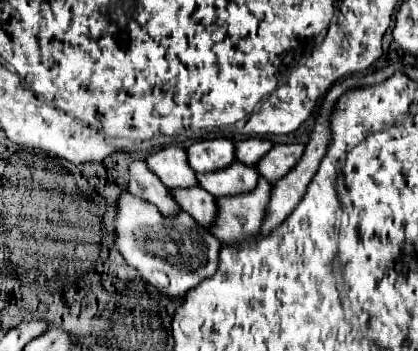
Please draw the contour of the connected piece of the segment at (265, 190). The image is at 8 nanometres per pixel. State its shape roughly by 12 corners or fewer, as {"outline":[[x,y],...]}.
{"outline":[[273,184],[219,198],[211,232],[223,244],[255,236],[267,216]]}

